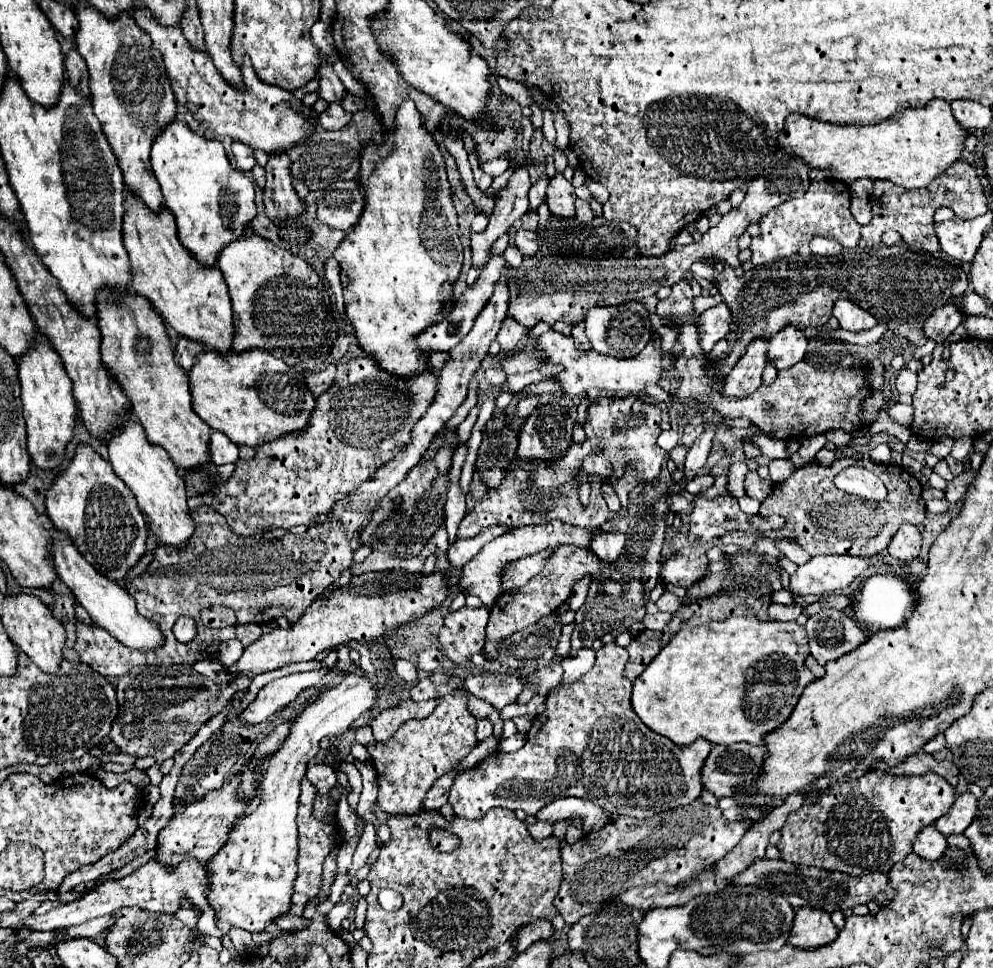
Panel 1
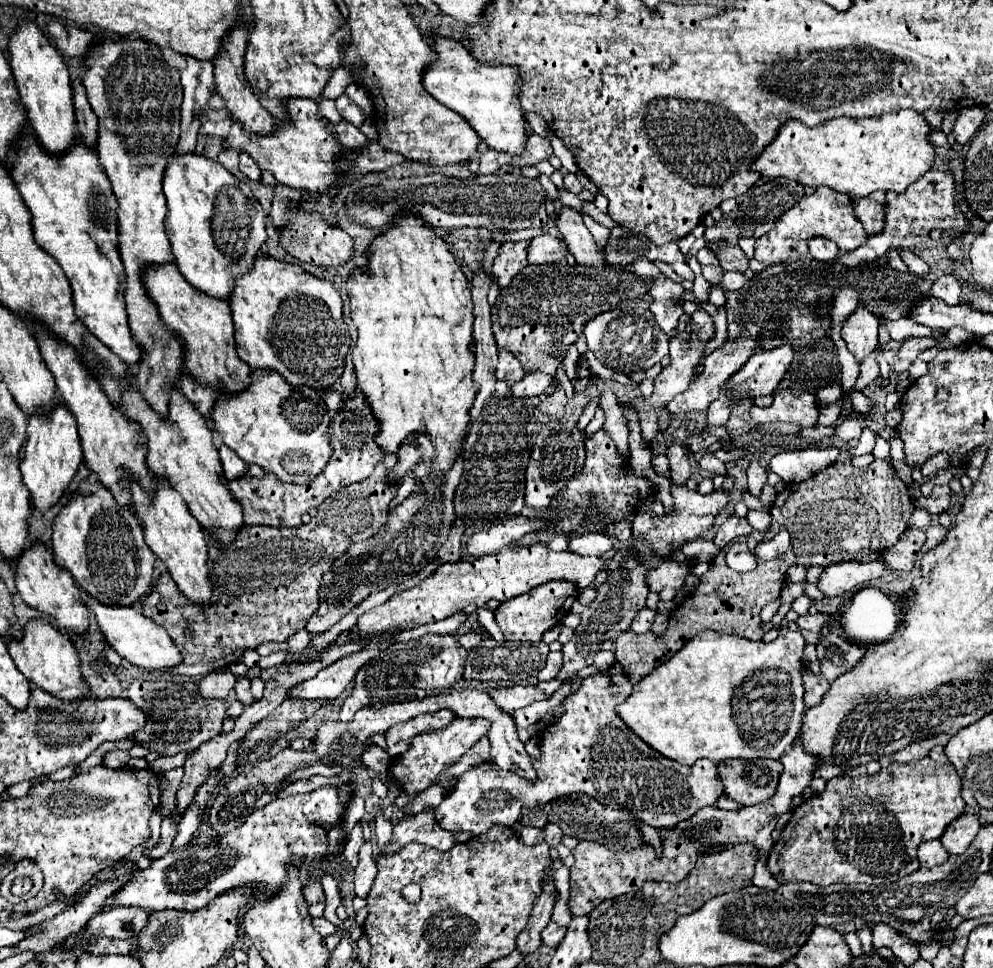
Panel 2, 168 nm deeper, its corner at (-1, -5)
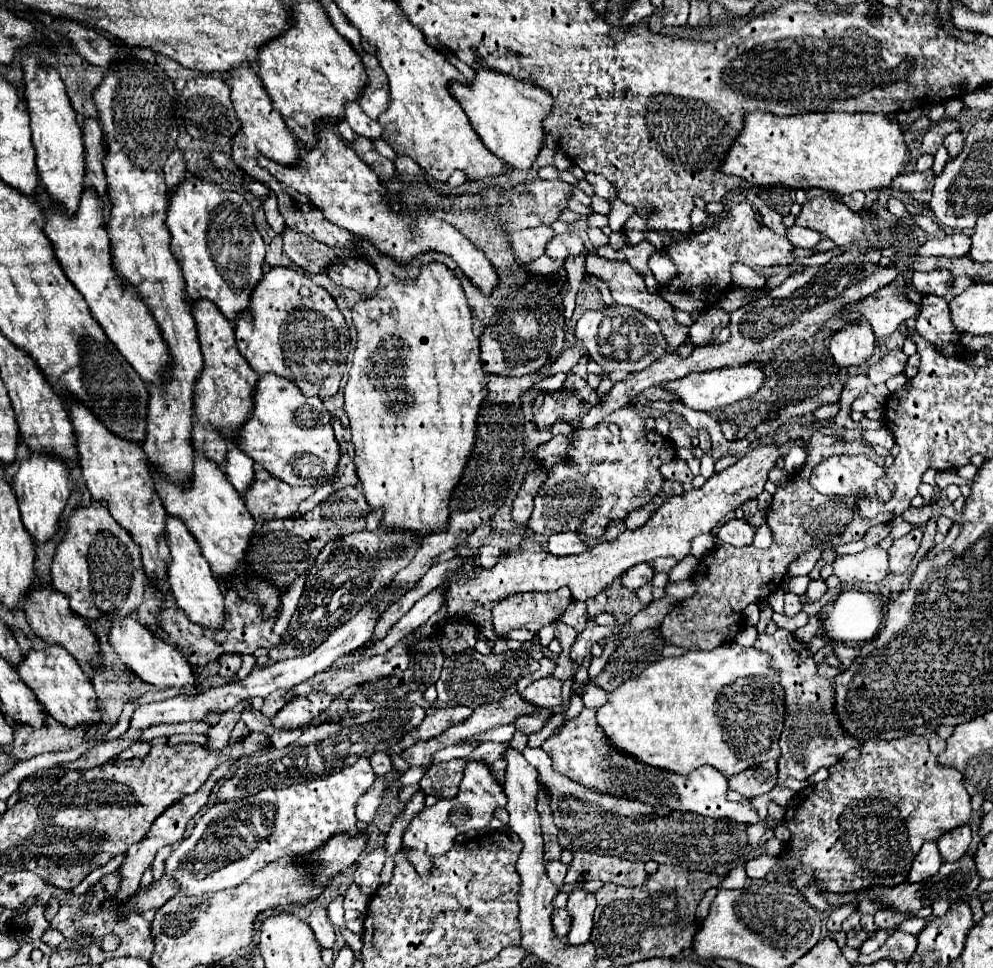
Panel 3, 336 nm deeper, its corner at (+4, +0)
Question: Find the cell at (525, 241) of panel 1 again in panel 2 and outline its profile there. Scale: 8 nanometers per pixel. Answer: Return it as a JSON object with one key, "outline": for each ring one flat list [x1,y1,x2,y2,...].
{"outline":[[543,234,531,240,529,246,529,262,531,264,555,264,565,260,565,256,569,254,569,246,565,240,551,236,551,234]]}

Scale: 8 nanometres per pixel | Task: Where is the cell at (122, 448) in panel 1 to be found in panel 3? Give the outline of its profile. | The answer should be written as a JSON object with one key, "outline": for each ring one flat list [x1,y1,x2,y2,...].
{"outline":[[168,517,166,523,166,539,170,547,170,561,168,561,168,583,170,591,176,599,176,605,188,615,190,621,204,625,204,627,222,627,224,621,224,593,212,575,208,561,204,559,194,535,188,531,180,517]]}

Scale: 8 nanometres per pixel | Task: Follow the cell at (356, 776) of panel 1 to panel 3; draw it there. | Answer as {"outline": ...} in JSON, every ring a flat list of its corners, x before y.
{"outline":[[336,897,330,905,328,905,328,915,330,915,330,921,334,925,344,925,344,909,342,909,342,901,344,897]]}

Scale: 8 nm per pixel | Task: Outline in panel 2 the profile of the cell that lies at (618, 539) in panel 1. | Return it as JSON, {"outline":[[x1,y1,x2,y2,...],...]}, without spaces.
{"outline":[[601,532,583,534,569,540,569,552,575,552,579,556,603,556,611,548,613,548,611,538]]}

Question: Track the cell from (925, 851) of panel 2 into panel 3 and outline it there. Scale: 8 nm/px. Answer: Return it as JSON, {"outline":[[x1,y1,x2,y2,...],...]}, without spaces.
{"outline":[[924,843,924,847,920,849,920,853,916,855,916,859,912,863,908,881,910,883,924,881,924,879,936,875,940,865,942,865,942,857,940,857,940,851,938,851,938,843]]}

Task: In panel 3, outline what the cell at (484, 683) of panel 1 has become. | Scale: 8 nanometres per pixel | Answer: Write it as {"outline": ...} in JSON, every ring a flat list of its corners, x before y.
{"outline":[[550,675,530,683,524,691,518,691,518,695,522,695,522,699,526,699,536,707,558,707,562,703,560,689,562,689,562,683]]}

